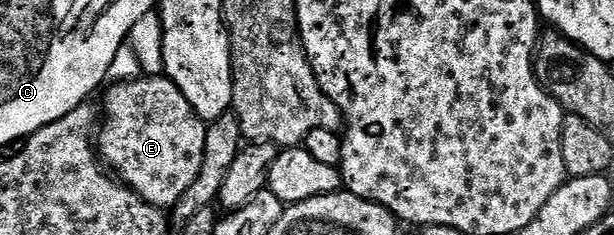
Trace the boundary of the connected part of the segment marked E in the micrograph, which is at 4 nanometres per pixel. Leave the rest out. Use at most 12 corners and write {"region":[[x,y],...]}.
{"region":[[170,77],[110,84],[95,144],[168,210],[207,125]]}

